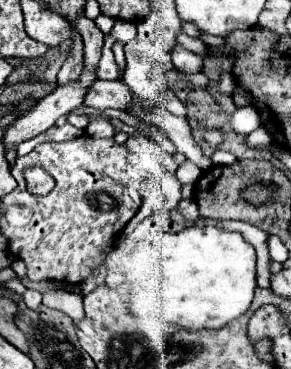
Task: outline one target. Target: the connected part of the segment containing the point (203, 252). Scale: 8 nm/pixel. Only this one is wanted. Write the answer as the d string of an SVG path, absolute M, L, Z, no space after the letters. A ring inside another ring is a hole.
M138 227L126 239L118 238L105 261L81 284L83 294L89 294L103 284L122 284L117 287L120 298L126 302L126 308L130 308L136 326L138 322L146 326L168 322L188 332L224 328L250 308L256 290L256 252L242 234L220 228L186 228L180 234L160 233L156 237L146 233L148 231Z

